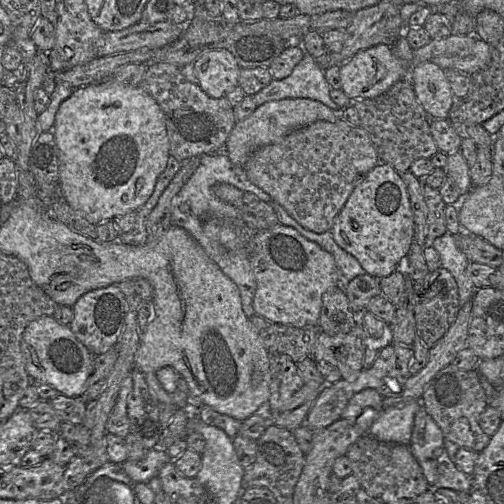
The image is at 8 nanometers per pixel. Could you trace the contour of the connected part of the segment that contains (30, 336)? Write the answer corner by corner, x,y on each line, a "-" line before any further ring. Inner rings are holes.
41,316
26,326
20,346
30,377
51,386
64,396
82,395
92,373
95,356
75,337
68,325
60,324
53,316

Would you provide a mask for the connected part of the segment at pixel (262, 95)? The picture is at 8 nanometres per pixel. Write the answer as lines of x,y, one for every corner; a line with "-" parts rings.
305,52
289,76
281,80
272,79
266,87
253,95
253,100
258,107
285,98
308,98
338,112
339,117
344,108
338,107
331,99
330,90
324,69
316,63
313,56

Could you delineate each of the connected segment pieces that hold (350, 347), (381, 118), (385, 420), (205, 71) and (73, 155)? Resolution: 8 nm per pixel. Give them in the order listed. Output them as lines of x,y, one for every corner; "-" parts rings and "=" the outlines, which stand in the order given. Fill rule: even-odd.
356,324
346,334
328,335
321,332
311,357
315,362
326,361
332,364
339,370
342,379
353,381
363,369
365,350
365,331
361,325
=
408,80
397,81
375,98
351,99
350,105
356,109
360,127
367,132
379,161
391,165
399,174
408,171
415,160
430,159
439,151
426,121
426,111
=
421,399
383,409
371,425
368,435
382,442
409,445
416,413
423,407
=
226,49
201,53
193,62
198,85
208,96
219,99
238,85
240,67
=
107,78
101,82
75,89
72,94
60,104
55,116
52,133
57,146
59,184
62,189
62,194
76,214
93,225
97,225
102,221
112,220
115,217
123,216
132,211
138,211
152,195
157,179
165,170
170,156
165,115
157,102
139,86
130,86
112,78

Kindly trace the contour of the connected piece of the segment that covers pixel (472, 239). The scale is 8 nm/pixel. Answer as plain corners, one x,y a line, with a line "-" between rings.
462,229
453,235
459,249
466,255
468,261
489,265
497,269
503,262
502,249
486,241
481,236

